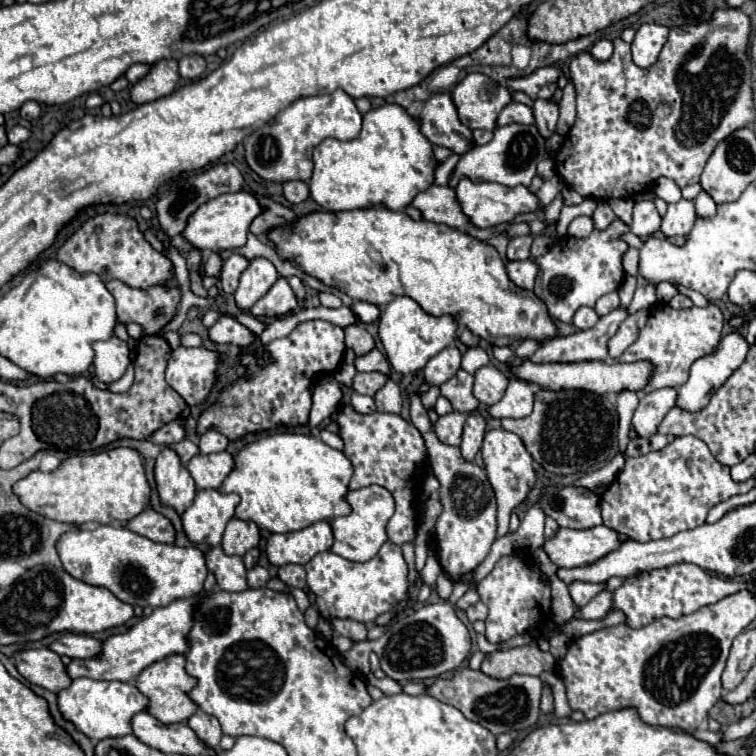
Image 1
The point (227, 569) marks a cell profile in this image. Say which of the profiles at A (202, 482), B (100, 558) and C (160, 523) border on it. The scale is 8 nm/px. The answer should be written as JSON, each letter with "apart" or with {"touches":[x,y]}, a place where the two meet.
{"A":"apart","B":{"touches":[205,562]},"C":"apart"}

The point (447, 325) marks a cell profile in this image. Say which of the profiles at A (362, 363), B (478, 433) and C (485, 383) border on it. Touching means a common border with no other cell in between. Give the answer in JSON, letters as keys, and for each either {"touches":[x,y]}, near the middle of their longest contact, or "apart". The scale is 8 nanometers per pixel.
{"A":{"touches":[387,361]},"B":"apart","C":"apart"}

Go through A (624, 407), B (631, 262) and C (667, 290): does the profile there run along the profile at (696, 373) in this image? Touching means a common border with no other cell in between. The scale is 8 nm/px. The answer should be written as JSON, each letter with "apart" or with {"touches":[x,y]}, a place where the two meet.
{"A":"apart","B":"apart","C":"apart"}

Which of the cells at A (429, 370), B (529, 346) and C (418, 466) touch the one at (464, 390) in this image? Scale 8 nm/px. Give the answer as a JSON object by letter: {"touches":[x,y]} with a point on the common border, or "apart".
{"A":{"touches":[450,377]},"B":"apart","C":"apart"}

